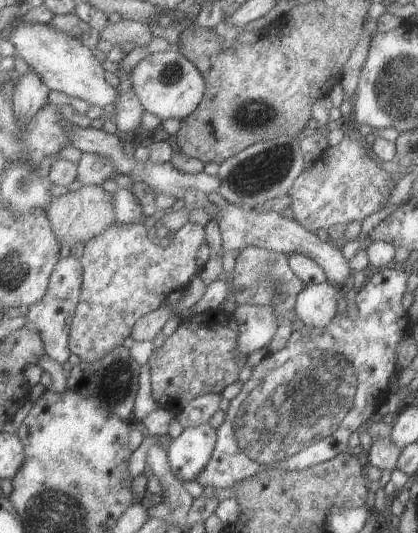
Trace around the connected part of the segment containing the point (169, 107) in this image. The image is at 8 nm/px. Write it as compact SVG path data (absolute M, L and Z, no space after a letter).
M169 49L159 53L148 53L140 60L131 72L131 81L137 97L146 112L153 113L161 119L189 117L199 108L207 92L207 81L204 74L177 49Z

